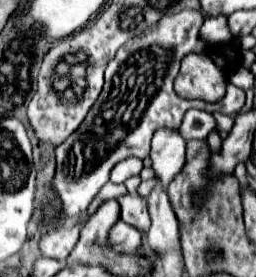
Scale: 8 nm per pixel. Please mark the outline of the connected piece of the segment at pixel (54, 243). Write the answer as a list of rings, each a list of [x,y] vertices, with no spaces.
[[[73,225],[71,229],[67,231],[51,231],[47,235],[41,237],[39,241],[39,249],[45,257],[51,257],[51,259],[57,259],[57,261],[65,261],[71,253],[71,249],[75,247],[75,241],[79,239],[79,231],[81,227],[79,225]]]

